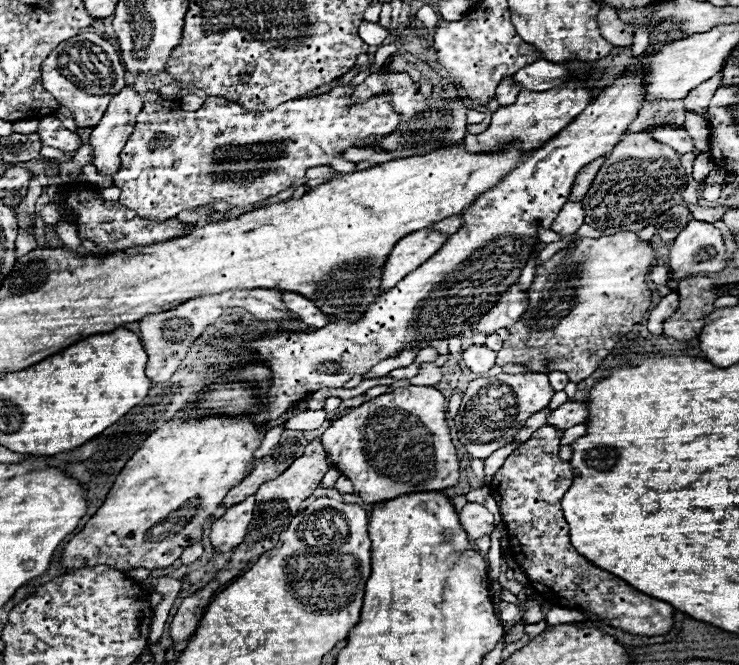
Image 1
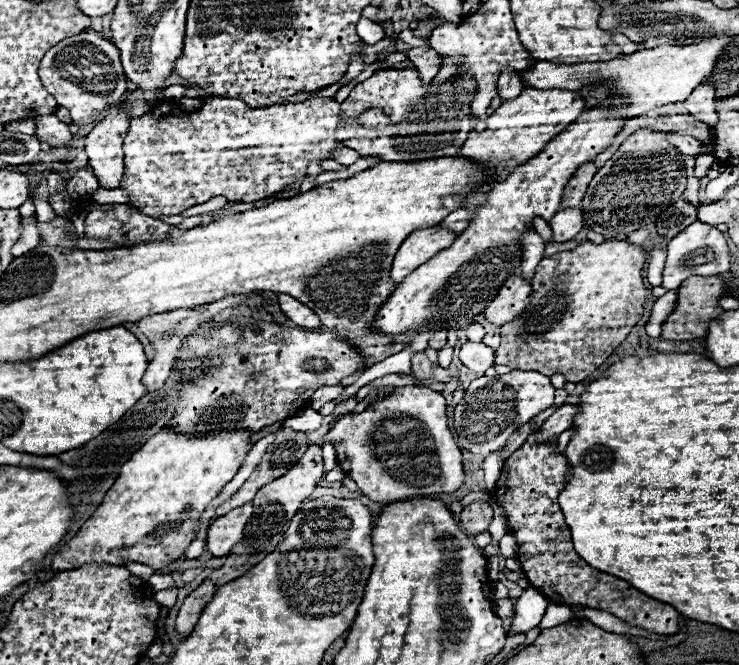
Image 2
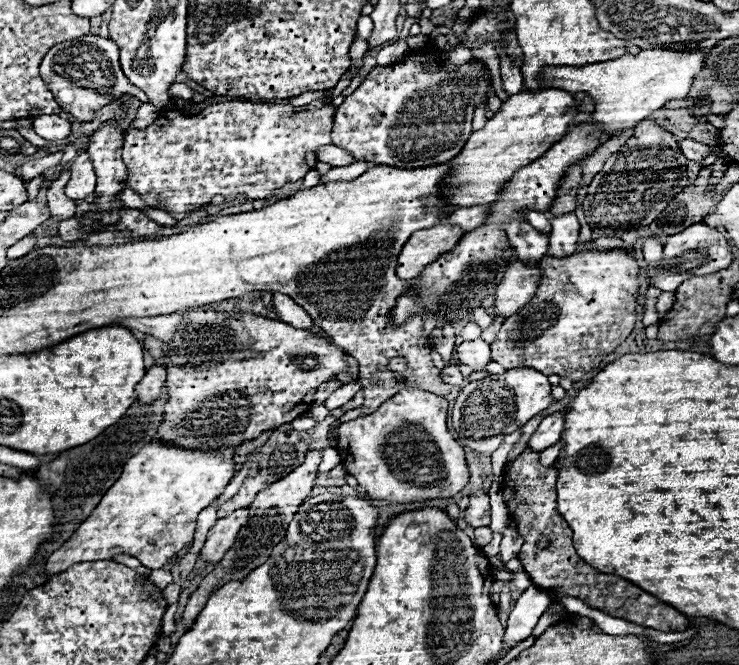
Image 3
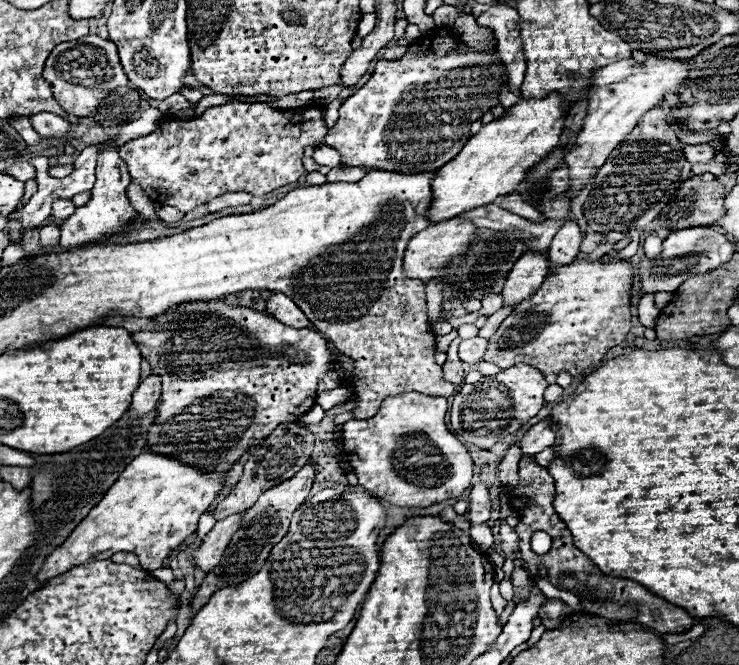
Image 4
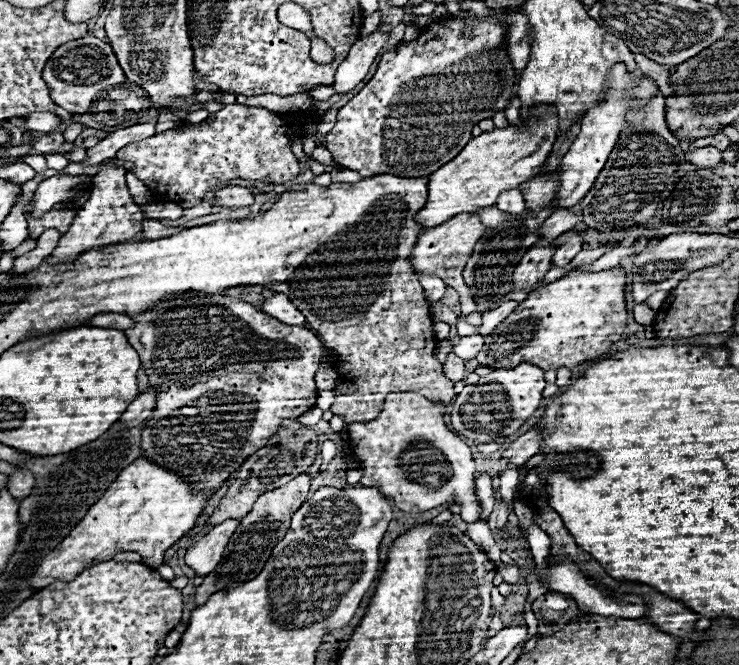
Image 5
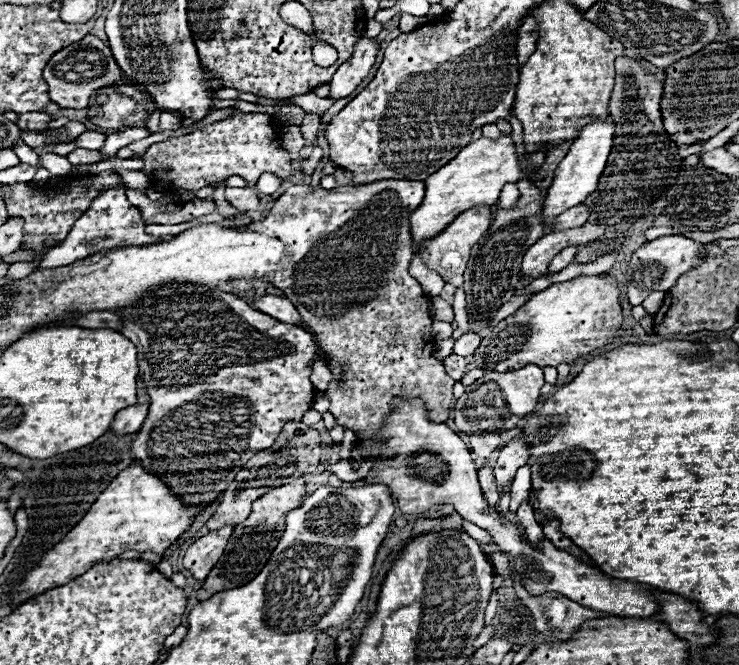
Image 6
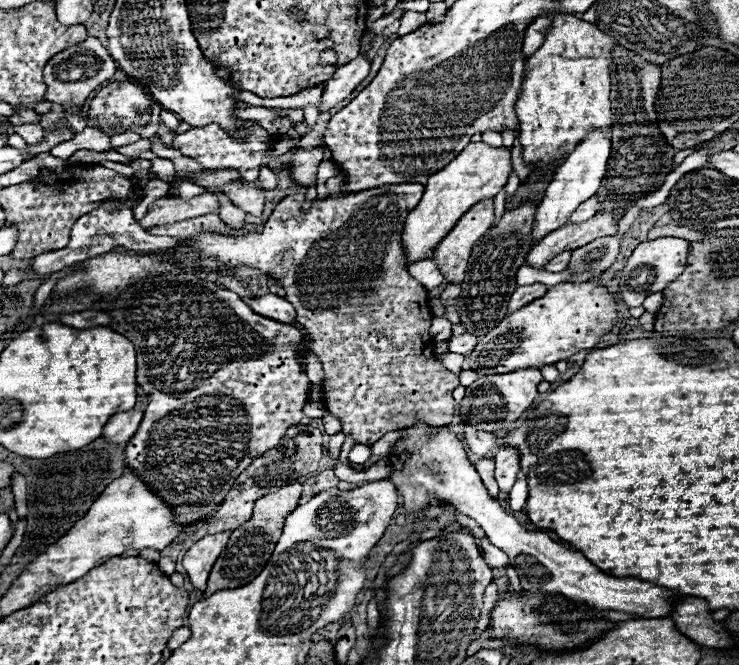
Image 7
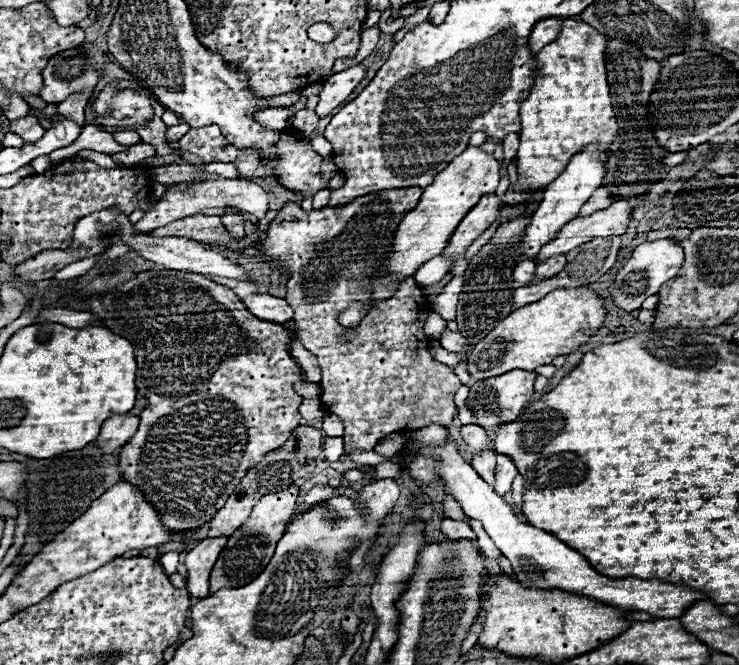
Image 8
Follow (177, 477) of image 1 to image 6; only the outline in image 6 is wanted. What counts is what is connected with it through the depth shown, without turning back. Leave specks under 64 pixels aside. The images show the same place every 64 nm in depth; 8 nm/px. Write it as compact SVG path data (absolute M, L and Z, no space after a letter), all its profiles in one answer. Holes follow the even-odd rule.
M132 464L108 484L88 514L44 554L38 566L34 566L24 576L20 586L14 590L16 598L12 598L12 604L24 604L30 598L36 598L36 594L44 594L54 586L68 584L74 578L86 574L88 568L100 562L108 562L126 550L150 550L164 554L164 550L176 542L180 534L192 524L194 516L196 510L186 508L178 496L172 496L164 482L160 482L154 474L144 472L140 464Z

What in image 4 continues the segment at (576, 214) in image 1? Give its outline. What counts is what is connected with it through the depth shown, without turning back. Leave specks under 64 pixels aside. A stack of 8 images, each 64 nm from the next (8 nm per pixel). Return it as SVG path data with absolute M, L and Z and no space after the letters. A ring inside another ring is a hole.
M566 222L550 244L550 262L552 264L570 264L580 252L582 232L576 222Z

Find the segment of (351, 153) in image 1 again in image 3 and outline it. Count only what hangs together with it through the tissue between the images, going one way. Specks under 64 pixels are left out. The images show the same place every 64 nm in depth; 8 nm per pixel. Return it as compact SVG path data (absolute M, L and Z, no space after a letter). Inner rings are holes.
M332 144L320 148L320 152L316 152L316 160L328 163L333 167L347 166L352 162L352 158L350 158L348 152L340 150L338 146L332 146Z

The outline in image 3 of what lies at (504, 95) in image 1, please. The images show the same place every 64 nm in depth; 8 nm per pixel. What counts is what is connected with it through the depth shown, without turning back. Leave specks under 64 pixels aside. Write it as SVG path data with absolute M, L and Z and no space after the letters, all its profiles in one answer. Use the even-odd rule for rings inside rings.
M502 52L502 58L500 58L500 74L502 74L502 82L504 82L504 90L512 96L512 94L518 94L522 90L522 70L520 70L520 64L516 64L510 56L506 56Z

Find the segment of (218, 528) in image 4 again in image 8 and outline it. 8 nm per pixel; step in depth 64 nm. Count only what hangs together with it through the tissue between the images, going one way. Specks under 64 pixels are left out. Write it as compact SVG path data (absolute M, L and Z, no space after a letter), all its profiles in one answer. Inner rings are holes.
M226 536L220 538L206 538L198 542L188 554L186 554L186 568L188 568L188 592L194 598L208 598L208 580L210 580L210 570L214 562L218 560L220 552L226 546Z

